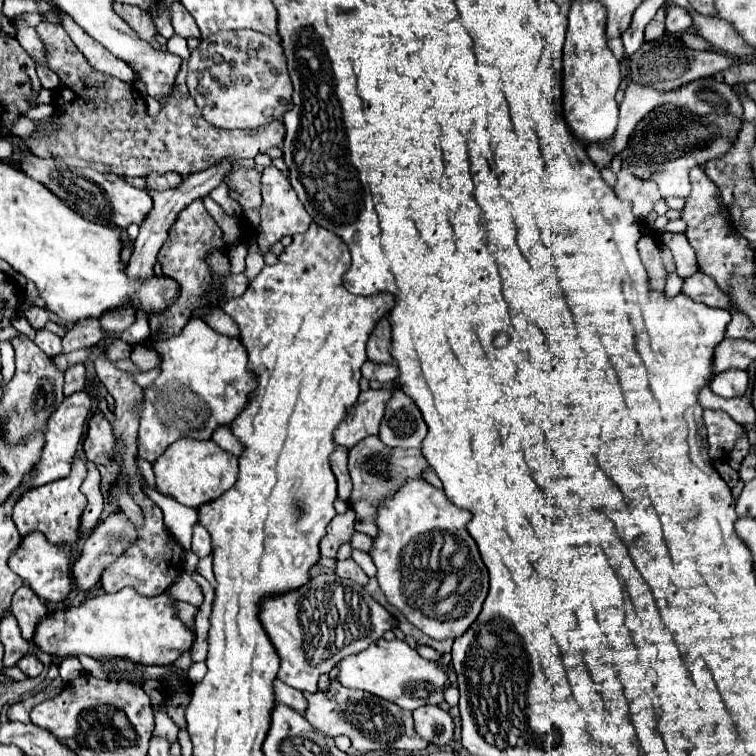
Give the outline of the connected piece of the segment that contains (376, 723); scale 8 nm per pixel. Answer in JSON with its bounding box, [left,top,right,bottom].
[304,679,430,753]

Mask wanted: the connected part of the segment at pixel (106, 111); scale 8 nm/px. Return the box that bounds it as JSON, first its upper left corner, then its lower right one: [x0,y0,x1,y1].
[22,21,286,177]

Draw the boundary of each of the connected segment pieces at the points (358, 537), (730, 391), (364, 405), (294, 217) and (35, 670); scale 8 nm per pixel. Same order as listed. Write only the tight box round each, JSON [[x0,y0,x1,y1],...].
[[352,533,372,551],[710,369,748,397],[334,387,390,447],[258,165,312,247],[16,655,44,677]]

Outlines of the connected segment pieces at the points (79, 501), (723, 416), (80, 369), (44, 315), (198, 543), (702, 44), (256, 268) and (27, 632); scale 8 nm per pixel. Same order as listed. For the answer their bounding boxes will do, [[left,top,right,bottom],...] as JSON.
[[12,459,86,547],[704,409,744,461],[64,363,86,395],[24,307,50,329],[192,523,212,559],[678,31,710,49],[244,253,264,281],[12,585,48,643]]

